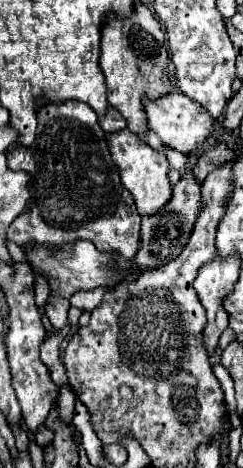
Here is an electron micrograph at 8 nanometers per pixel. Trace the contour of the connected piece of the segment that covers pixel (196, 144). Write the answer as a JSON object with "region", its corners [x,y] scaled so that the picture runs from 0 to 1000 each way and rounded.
{"region":[[[708,194],[667,212],[642,216],[593,216],[593,237],[609,246],[609,271],[667,297],[667,306],[683,306],[691,314],[782,331],[782,327],[815,327],[831,318],[856,314],[856,297],[872,293],[897,259],[848,237],[831,233],[815,220],[798,220],[790,212],[774,212],[765,203],[749,203],[741,194]]]}

